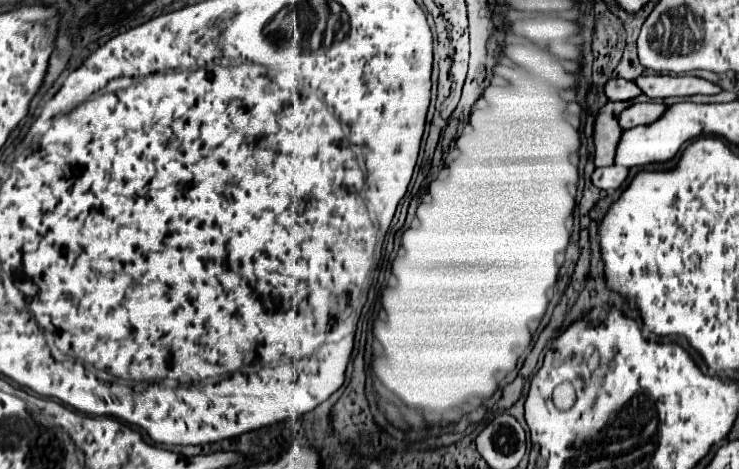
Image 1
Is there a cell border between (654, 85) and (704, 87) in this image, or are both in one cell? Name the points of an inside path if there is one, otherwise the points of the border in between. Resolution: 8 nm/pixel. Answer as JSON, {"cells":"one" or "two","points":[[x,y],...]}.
{"cells":"one","points":[[679,80]]}

